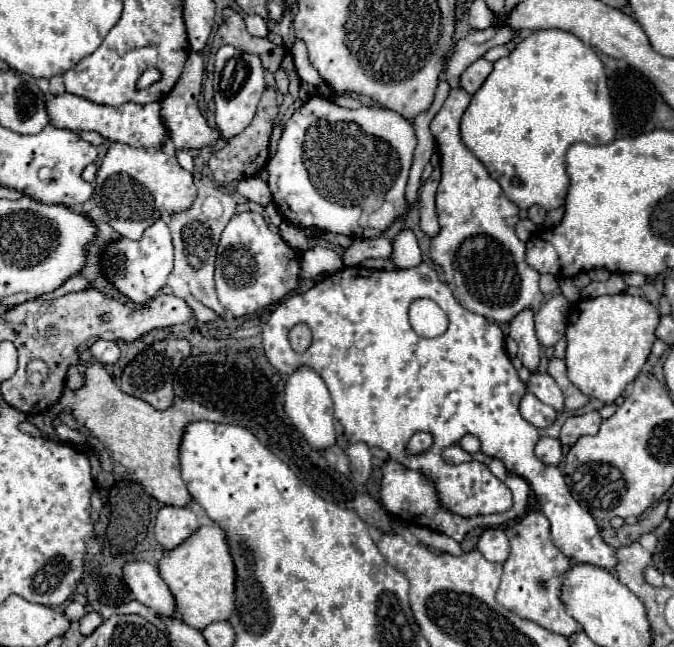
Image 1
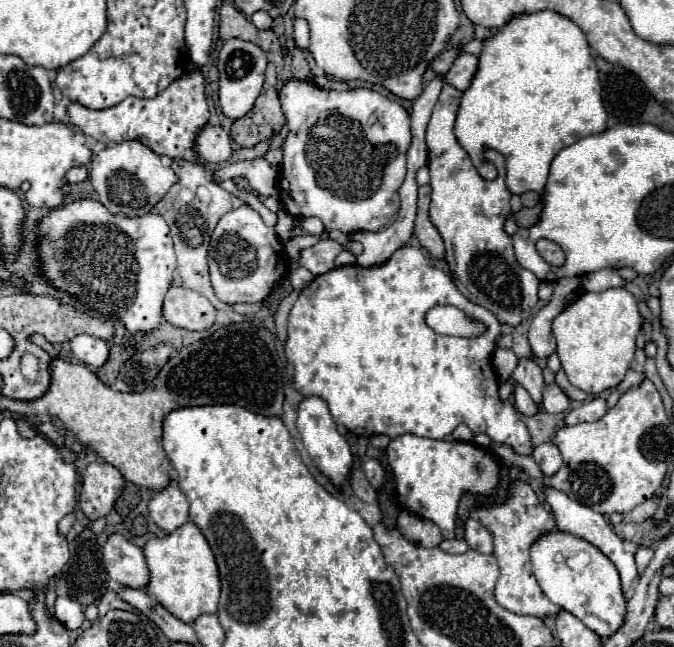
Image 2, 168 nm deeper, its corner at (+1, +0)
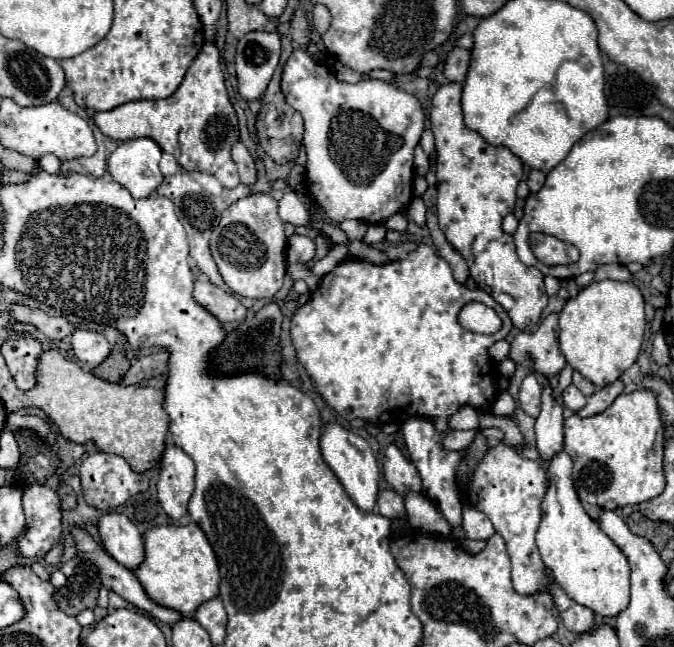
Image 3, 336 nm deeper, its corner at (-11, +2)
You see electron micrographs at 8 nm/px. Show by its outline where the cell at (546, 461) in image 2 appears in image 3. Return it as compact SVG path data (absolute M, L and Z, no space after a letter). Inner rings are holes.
M558 453L548 467L548 491L542 501L542 521L536 533L536 545L546 567L554 571L556 583L580 605L590 607L602 617L618 615L628 607L630 599L630 565L626 555L612 543L600 525L584 511L574 483L572 459L568 453Z

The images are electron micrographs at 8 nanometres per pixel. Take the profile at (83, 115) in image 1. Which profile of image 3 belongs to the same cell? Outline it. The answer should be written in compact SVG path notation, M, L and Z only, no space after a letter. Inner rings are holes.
M204 43L176 93L166 99L132 101L112 111L96 113L94 123L106 137L114 141L148 137L156 141L164 153L174 155L186 171L214 175L222 183L222 187L232 189L240 185L238 169L230 157L232 143L238 143L240 139L238 117L224 87L220 53L212 43Z

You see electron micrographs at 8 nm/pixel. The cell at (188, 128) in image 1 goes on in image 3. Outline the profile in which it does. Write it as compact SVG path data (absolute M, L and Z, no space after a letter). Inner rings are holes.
M238 141L234 147L232 147L232 159L238 167L238 173L240 173L240 181L244 185L254 185L256 179L258 179L258 169L256 169L256 161L254 157L250 155L250 151L242 145L242 141Z

